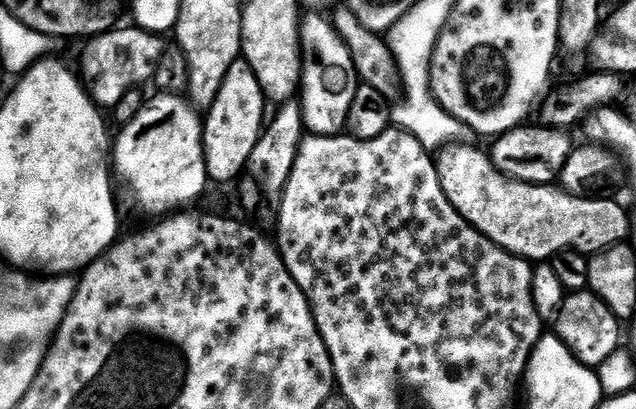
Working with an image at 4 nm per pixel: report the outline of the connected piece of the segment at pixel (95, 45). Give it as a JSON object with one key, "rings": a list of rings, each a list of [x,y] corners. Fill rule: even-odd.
{"rings":[[[117,26],[87,41],[82,76],[90,85],[93,99],[104,110],[112,110],[128,91],[139,89],[144,83],[148,84],[166,56],[163,35],[137,26],[129,27]]]}

